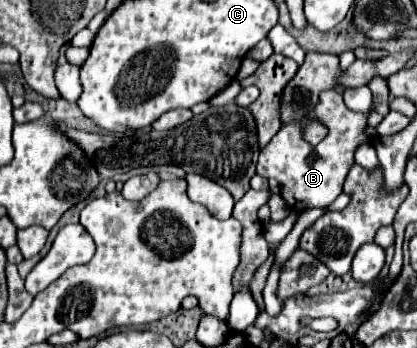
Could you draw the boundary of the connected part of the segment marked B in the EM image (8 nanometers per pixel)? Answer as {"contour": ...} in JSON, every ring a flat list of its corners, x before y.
{"contour":[[328,90,320,94,318,104,308,112,310,120,320,120,328,128,328,136,312,146,302,136,302,120,292,120,292,124,282,124,276,136,260,150,260,158,256,164,256,174,264,178,276,178,282,188,282,198,288,202,290,196,302,204,304,208,324,208,330,202,334,202,342,194,344,178,354,164,354,150,356,144,368,142,368,138,362,134,366,126,366,118,358,112,352,112,346,108,342,94,336,90]]}

